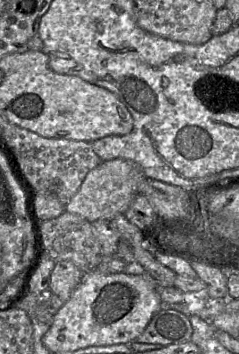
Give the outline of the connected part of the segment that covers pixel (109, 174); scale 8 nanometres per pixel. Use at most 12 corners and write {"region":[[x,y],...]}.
{"region":[[102,161],[65,206],[90,223],[124,214],[144,173]]}

